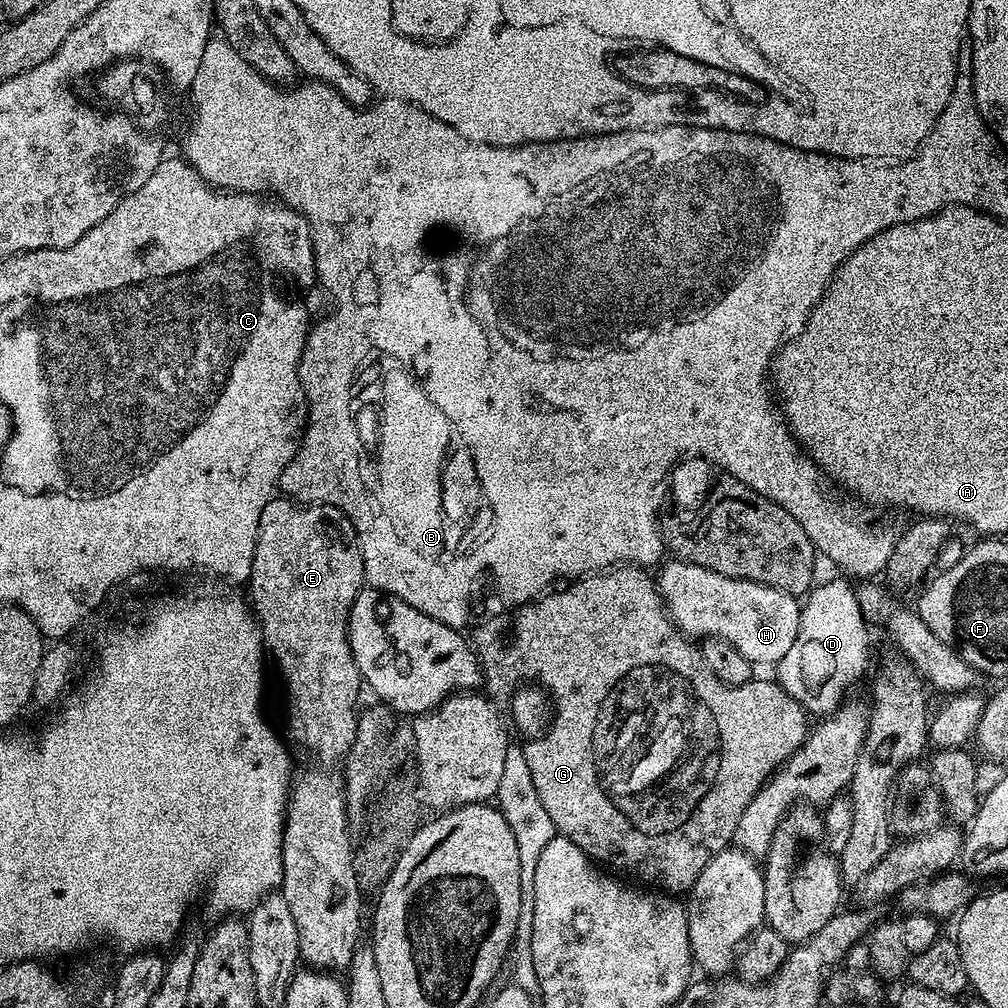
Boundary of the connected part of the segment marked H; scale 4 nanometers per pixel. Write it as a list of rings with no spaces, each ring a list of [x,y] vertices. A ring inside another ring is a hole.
[[[677,558],[669,559],[669,564],[661,563],[658,575],[658,591],[664,600],[664,610],[679,632],[689,638],[707,638],[717,636],[719,640],[730,642],[742,658],[746,658],[753,666],[769,664],[775,666],[785,657],[786,650],[793,645],[799,628],[801,601],[777,588],[759,584],[753,580],[730,578],[726,574],[718,574],[709,568]]]

